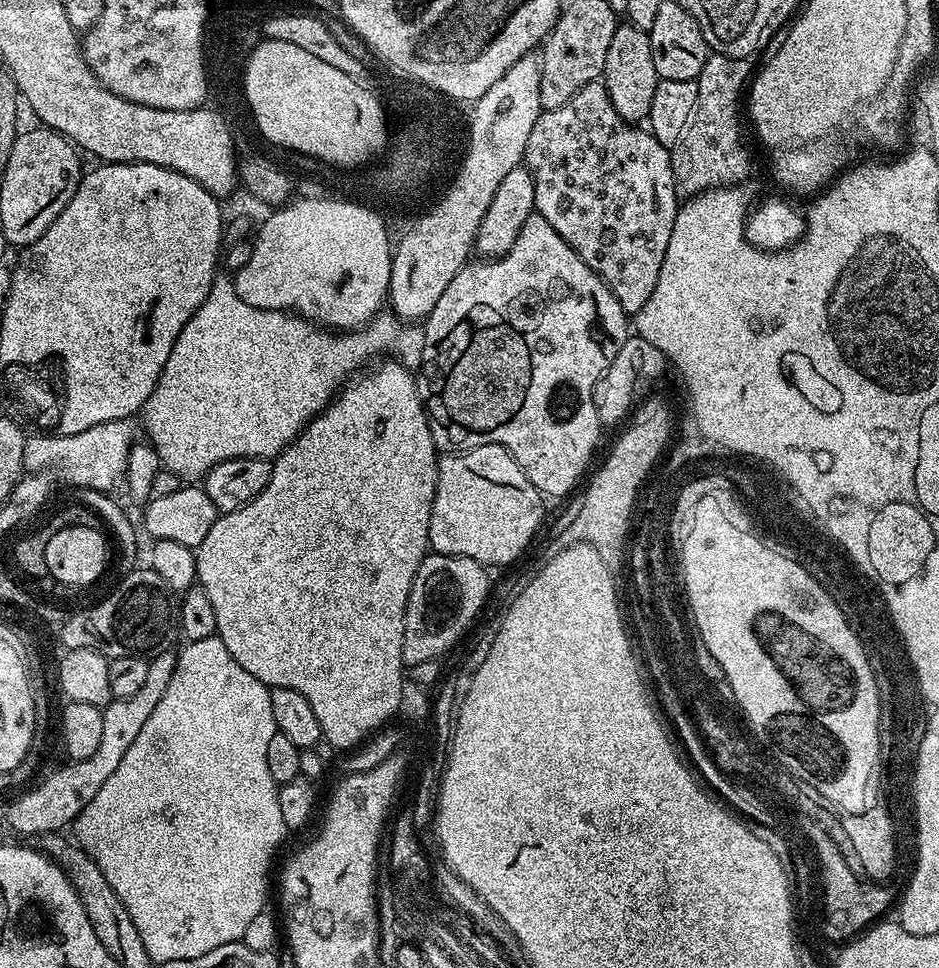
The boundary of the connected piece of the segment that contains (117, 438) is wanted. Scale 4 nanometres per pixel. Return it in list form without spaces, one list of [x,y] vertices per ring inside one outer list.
[[[115,420],[98,426],[90,426],[90,430],[82,430],[82,434],[73,436],[53,436],[51,434],[32,434],[24,441],[24,466],[29,473],[52,473],[61,476],[76,490],[111,489],[112,480],[119,481],[122,466],[128,457],[128,449],[134,443],[132,432],[128,429],[128,420]]]

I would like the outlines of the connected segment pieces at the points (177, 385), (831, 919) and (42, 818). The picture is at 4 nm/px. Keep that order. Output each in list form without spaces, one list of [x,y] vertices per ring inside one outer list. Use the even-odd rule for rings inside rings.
[[[212,287],[206,302],[202,302],[202,306],[198,306],[198,310],[190,318],[190,322],[186,322],[186,326],[182,326],[182,332],[178,334],[174,348],[170,350],[170,358],[166,358],[166,366],[162,366],[158,386],[154,386],[150,398],[146,398],[142,409],[144,428],[148,431],[147,443],[151,444],[152,449],[158,454],[161,465],[167,471],[178,474],[182,478],[188,478],[188,476],[203,478],[207,476],[208,471],[215,464],[230,458],[275,458],[279,456],[280,451],[304,429],[304,425],[312,417],[318,415],[327,406],[328,401],[341,391],[342,381],[345,377],[355,373],[361,366],[367,365],[369,361],[376,358],[371,358],[371,356],[376,356],[379,352],[384,352],[396,344],[397,321],[388,314],[377,315],[375,319],[359,330],[344,330],[337,334],[332,330],[321,330],[312,321],[305,320],[303,316],[295,315],[289,311],[275,312],[274,310],[255,308],[249,304],[231,303],[220,304],[220,288]]]
[[[827,838],[821,839],[821,844],[814,848],[814,856],[820,859],[820,880],[824,883],[824,932],[832,940],[847,941],[849,938],[855,937],[857,934],[865,931],[869,926],[877,923],[881,919],[880,916],[888,907],[893,907],[894,896],[892,900],[892,892],[884,882],[869,882],[864,876],[854,874],[850,867],[846,866],[843,854],[839,852],[838,846],[832,840]]]
[[[172,650],[157,652],[148,660],[146,679],[135,694],[130,694],[130,698],[125,700],[111,699],[103,705],[102,742],[98,742],[98,750],[94,750],[90,758],[65,763],[65,768],[50,773],[37,788],[29,787],[20,792],[21,796],[8,808],[8,824],[14,831],[21,832],[24,836],[39,838],[45,832],[60,832],[67,824],[69,827],[75,821],[86,802],[90,802],[90,798],[94,798],[94,794],[102,790],[106,778],[110,778],[110,774],[118,770],[126,750],[130,750],[134,738],[138,738],[142,726],[146,726],[147,720],[150,719],[154,706],[158,706],[162,694],[166,694],[166,686],[170,686],[170,678],[174,678],[176,657],[177,653]]]

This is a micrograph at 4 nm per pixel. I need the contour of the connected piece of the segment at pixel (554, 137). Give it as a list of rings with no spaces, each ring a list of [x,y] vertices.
[[[593,82],[582,86],[582,90],[578,90],[578,94],[570,98],[570,102],[562,102],[562,106],[541,111],[540,117],[534,122],[534,128],[530,130],[530,138],[526,141],[523,163],[534,178],[536,212],[542,218],[546,218],[546,222],[550,222],[554,230],[558,230],[560,237],[574,249],[578,258],[582,258],[582,262],[586,262],[586,266],[590,266],[590,270],[600,275],[602,282],[606,282],[606,286],[614,294],[614,298],[618,298],[624,312],[635,314],[638,310],[642,310],[642,306],[646,306],[646,298],[654,294],[654,286],[658,282],[658,274],[666,258],[666,246],[670,246],[670,230],[674,230],[676,221],[678,189],[672,173],[671,151],[662,142],[655,140],[651,132],[620,117],[618,110],[614,110],[610,102],[610,94],[605,90],[603,83]]]

